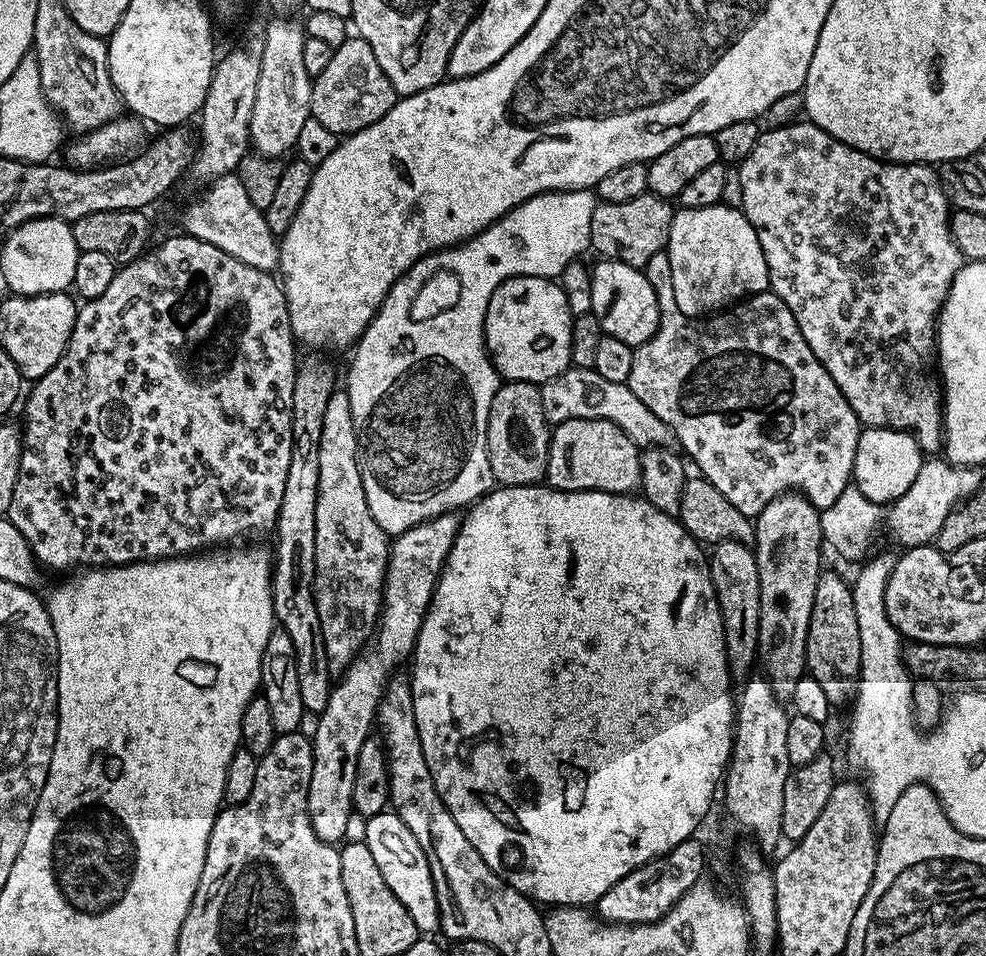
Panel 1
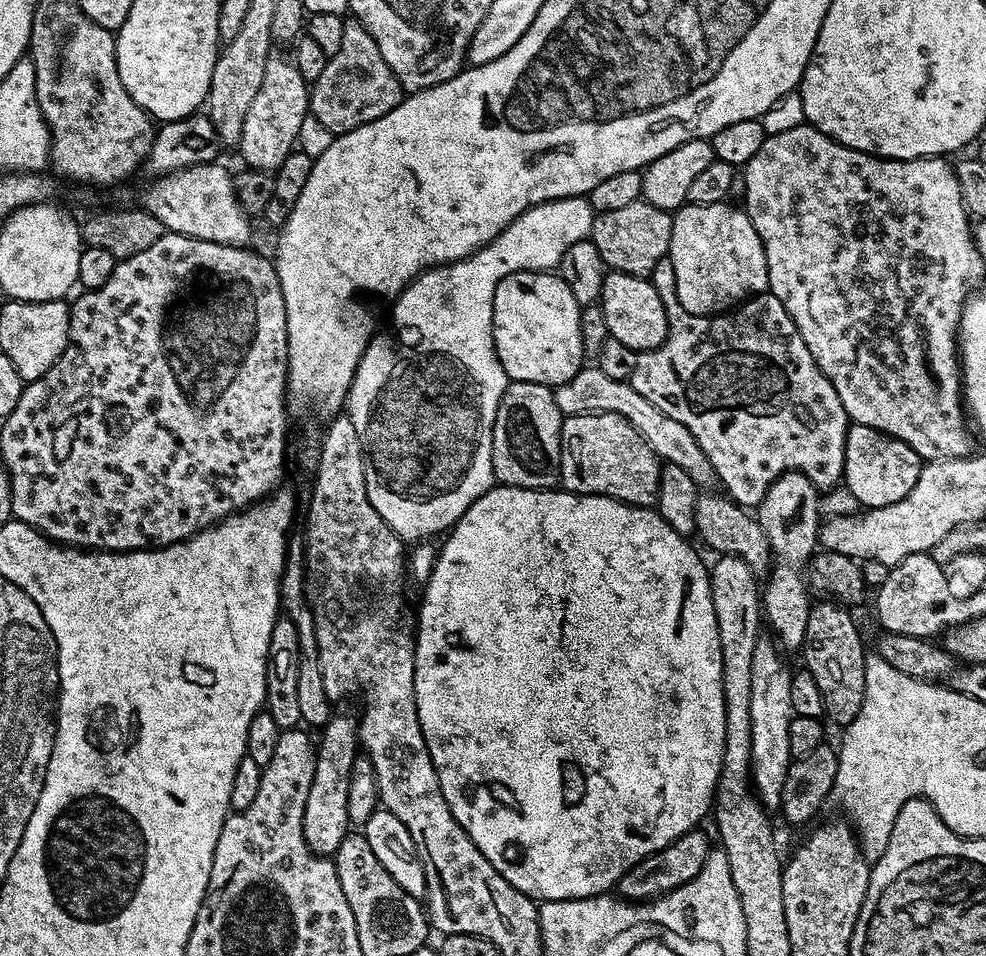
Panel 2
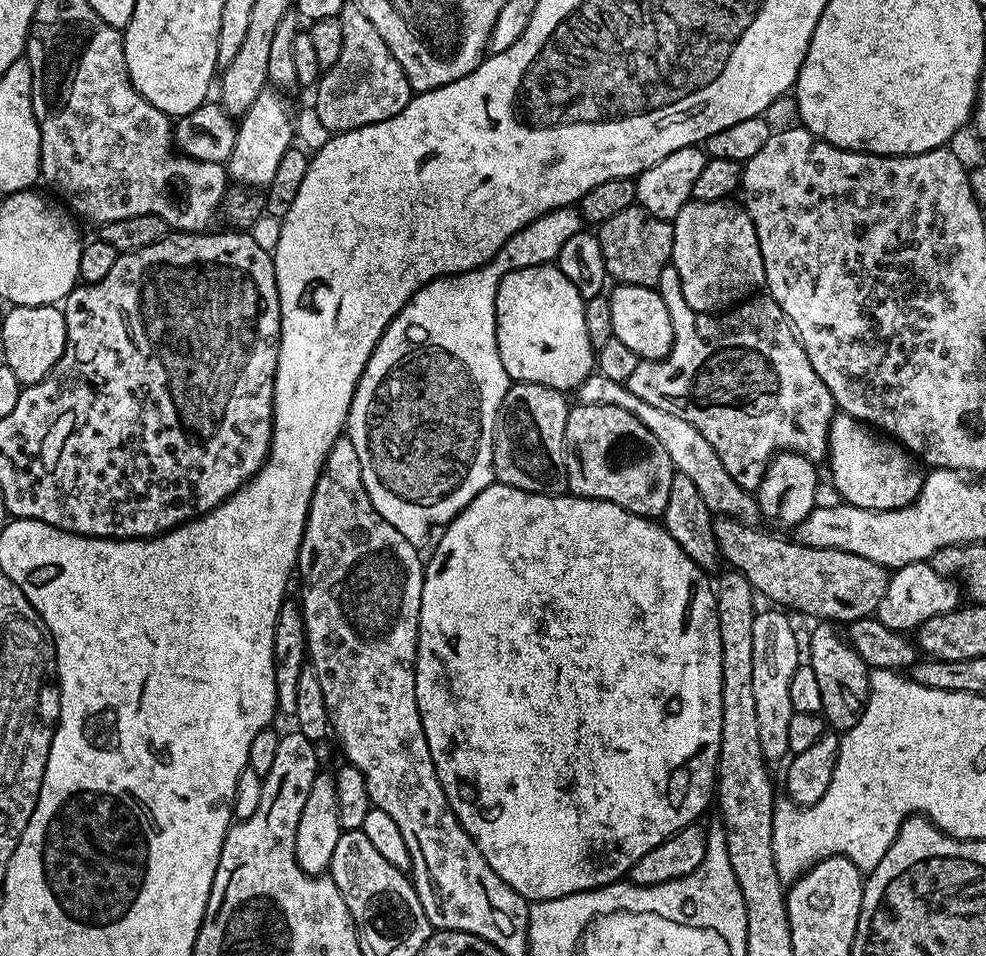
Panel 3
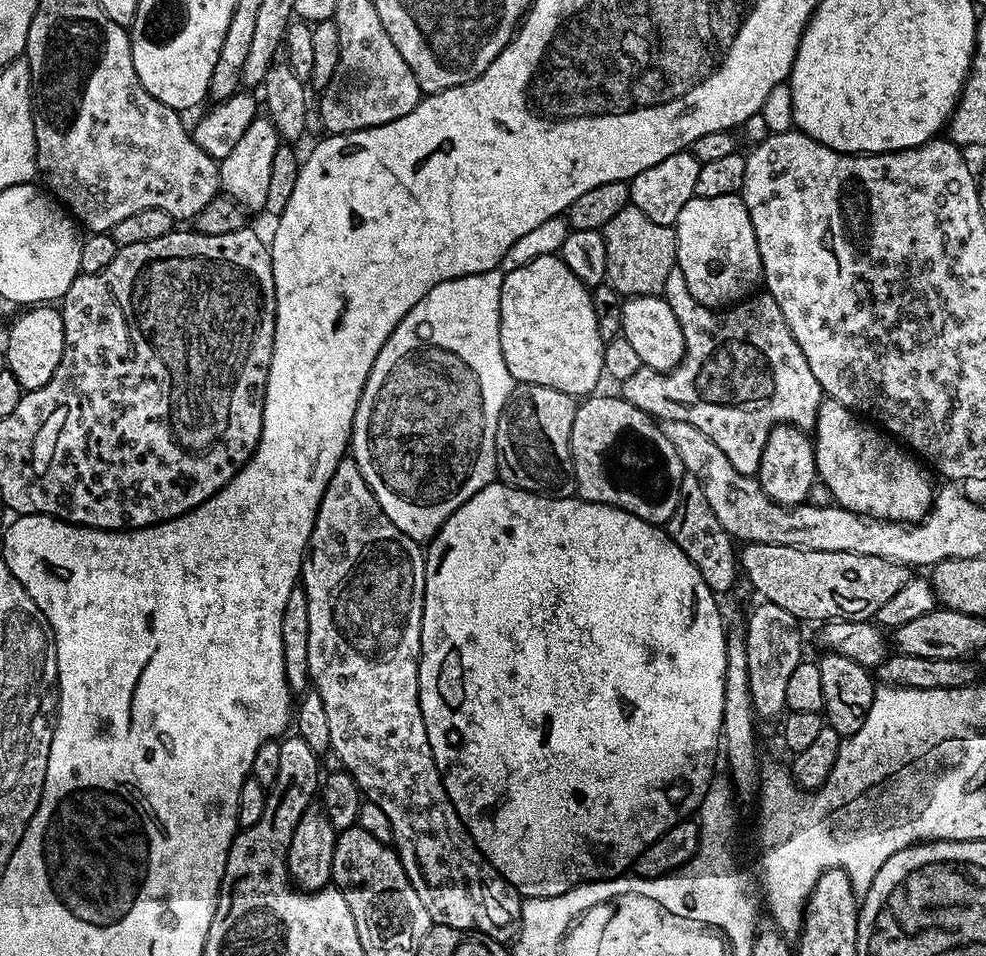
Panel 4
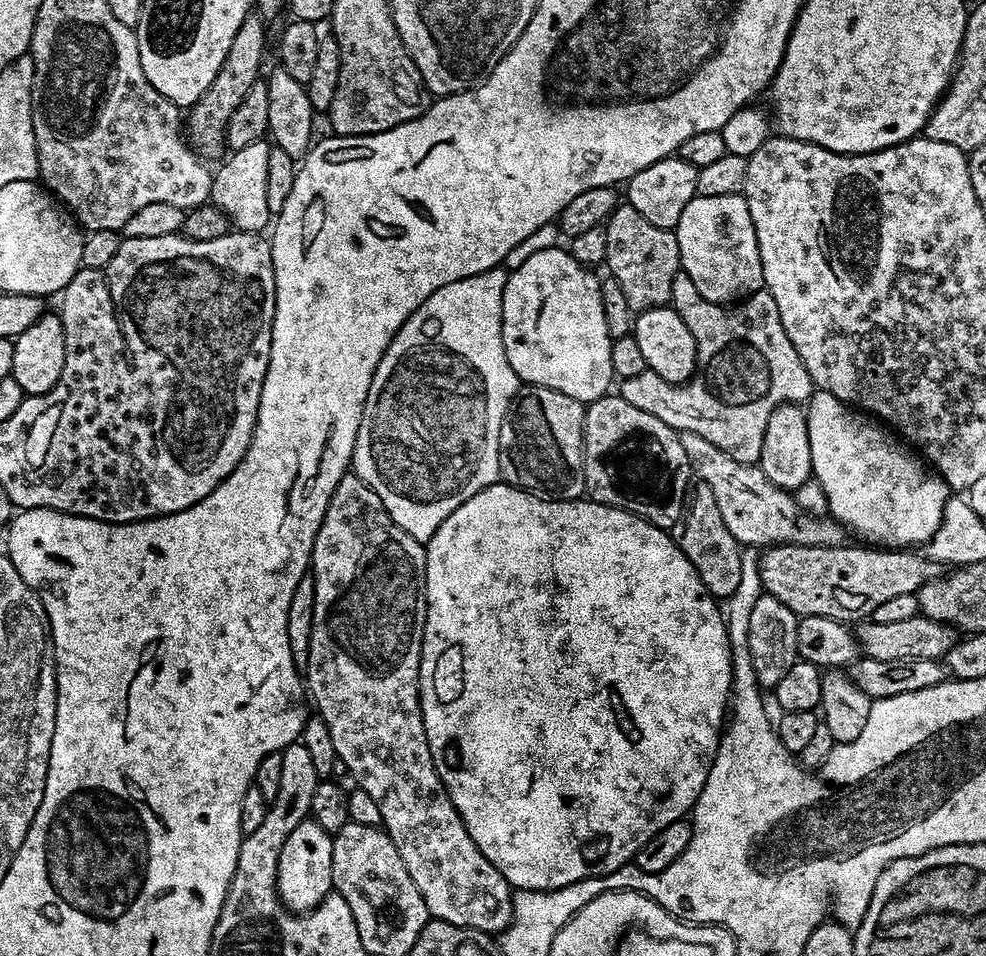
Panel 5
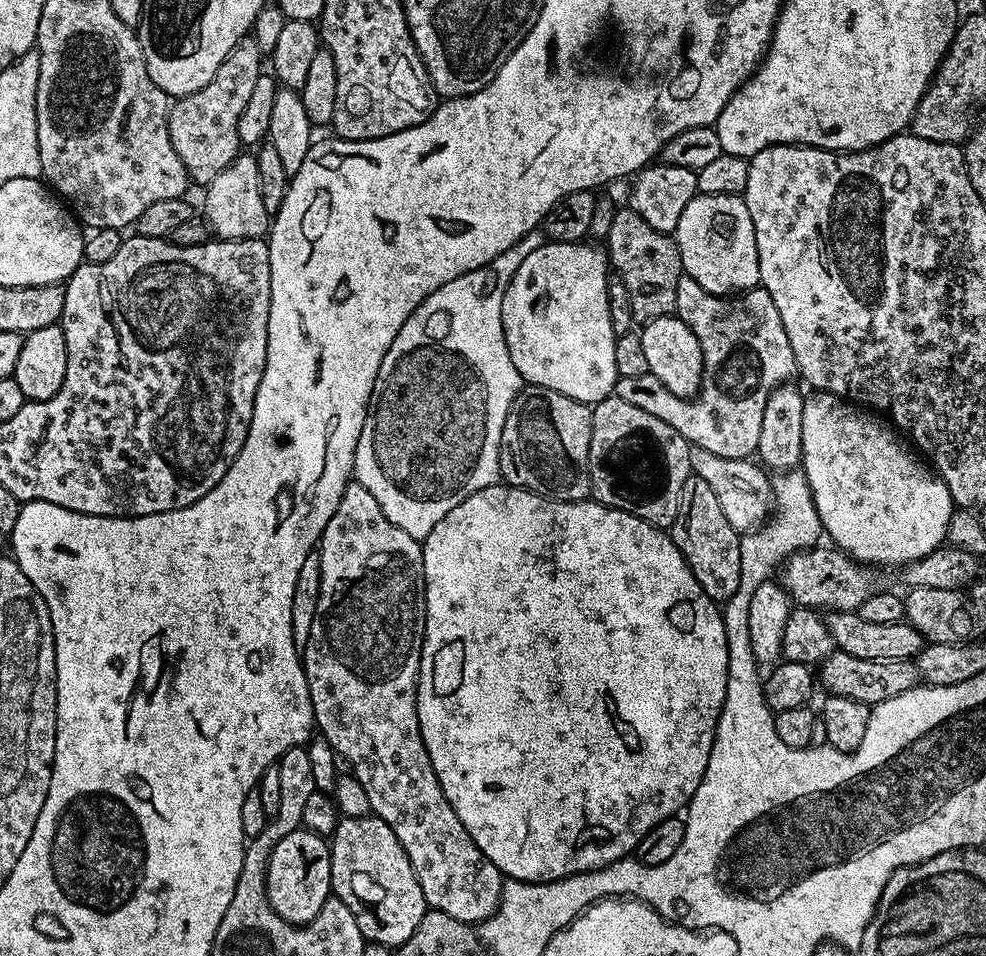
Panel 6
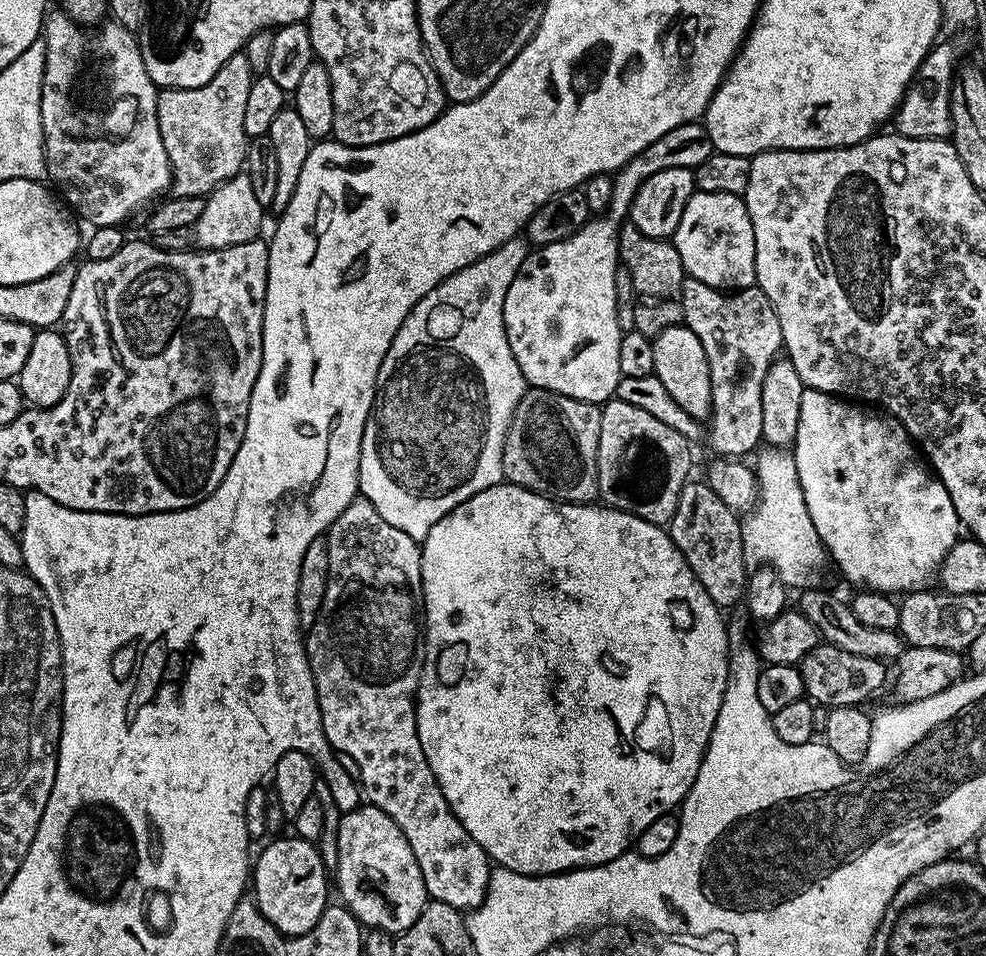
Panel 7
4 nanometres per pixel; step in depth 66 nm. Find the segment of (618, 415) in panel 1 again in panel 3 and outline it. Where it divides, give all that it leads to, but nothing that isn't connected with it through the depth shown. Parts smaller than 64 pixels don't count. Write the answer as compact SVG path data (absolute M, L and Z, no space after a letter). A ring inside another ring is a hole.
M598 374L586 377L575 388L574 400L575 403L586 406L622 406L622 410L630 410L630 414L634 414L634 418L638 418L638 422L642 422L642 426L646 426L646 430L650 430L650 434L654 434L658 442L662 442L666 454L670 454L673 468L686 474L686 478L694 482L698 494L702 494L702 502L706 502L706 506L713 514L729 520L742 520L746 524L757 523L758 509L755 495L738 486L738 482L734 482L734 478L726 474L726 466L722 466L722 458L718 458L714 446L710 446L710 442L706 442L706 438L702 438L702 434L694 430L690 422L686 422L686 418L678 418L665 410L658 410L658 406L650 406L650 402L642 402L638 394L630 394L627 384L610 382L610 378L602 378Z

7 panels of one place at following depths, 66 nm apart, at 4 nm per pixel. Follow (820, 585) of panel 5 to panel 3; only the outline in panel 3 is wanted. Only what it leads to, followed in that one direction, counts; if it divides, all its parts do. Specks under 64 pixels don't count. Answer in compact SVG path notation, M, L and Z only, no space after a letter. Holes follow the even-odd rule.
M727 518L715 521L714 538L718 542L723 563L729 569L741 572L750 582L753 592L763 599L765 596L766 599L773 600L776 603L773 605L783 606L788 610L796 607L808 616L817 616L815 619L820 622L851 622L861 620L864 616L872 616L878 602L882 602L882 594L886 594L889 569L882 567L878 562L870 562L870 558L862 558L846 550L818 550L791 539L788 541L780 536L771 536L756 524Z

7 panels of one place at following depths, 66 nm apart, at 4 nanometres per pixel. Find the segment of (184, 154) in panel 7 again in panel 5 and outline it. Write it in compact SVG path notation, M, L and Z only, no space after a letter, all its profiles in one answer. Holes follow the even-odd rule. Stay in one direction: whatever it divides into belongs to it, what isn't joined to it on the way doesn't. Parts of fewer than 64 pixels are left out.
M249 14L232 34L232 41L226 50L224 61L216 72L216 77L208 82L208 88L186 112L186 139L201 157L216 156L226 148L226 129L234 110L242 102L246 90L261 79L260 63L264 60L265 21L259 15Z

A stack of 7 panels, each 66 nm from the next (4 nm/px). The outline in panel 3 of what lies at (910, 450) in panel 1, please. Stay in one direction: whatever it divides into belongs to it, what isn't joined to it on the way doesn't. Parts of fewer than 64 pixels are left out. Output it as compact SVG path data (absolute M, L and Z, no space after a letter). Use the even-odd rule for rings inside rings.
M843 414L833 416L830 422L827 464L832 471L830 481L837 488L841 501L859 508L894 510L913 504L924 485L925 473L920 472L917 457L903 444L877 434L863 420Z

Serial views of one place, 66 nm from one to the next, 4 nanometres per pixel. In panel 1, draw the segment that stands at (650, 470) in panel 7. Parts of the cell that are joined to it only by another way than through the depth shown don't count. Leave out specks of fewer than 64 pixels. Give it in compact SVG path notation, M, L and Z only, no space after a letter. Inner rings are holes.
M567 420L566 422L555 425L550 432L548 465L546 466L547 487L557 488L559 492L613 492L619 496L635 493L640 487L640 479L642 478L642 466L640 465L641 451L641 445L633 442L618 426L614 426L614 422L606 422L605 420Z

